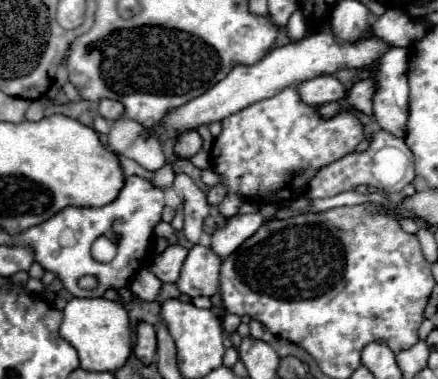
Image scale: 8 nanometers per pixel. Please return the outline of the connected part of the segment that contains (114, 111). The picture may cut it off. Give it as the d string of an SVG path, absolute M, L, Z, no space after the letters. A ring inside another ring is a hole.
M104 98L104 100L98 102L98 112L100 112L100 116L104 116L106 120L118 120L118 118L122 118L122 114L124 114L124 106L122 106L118 100Z

